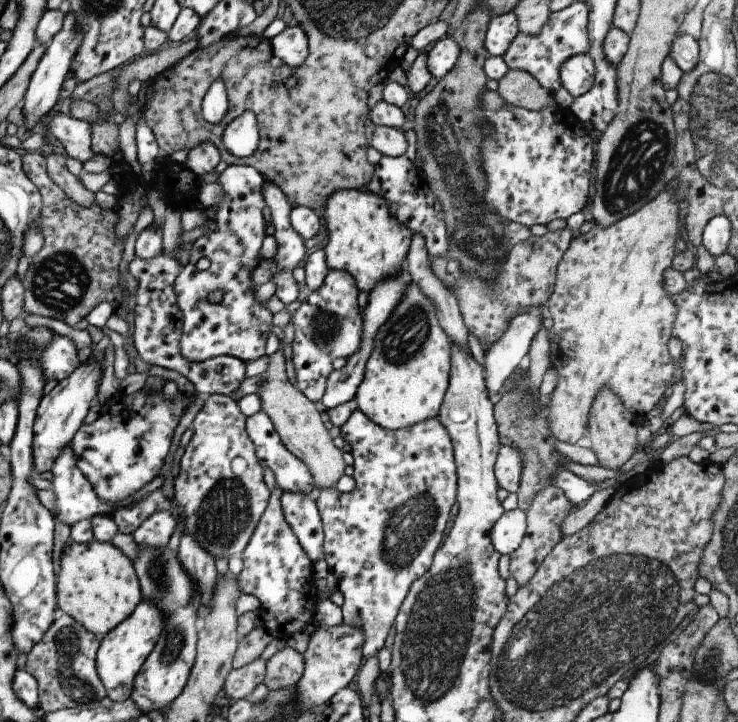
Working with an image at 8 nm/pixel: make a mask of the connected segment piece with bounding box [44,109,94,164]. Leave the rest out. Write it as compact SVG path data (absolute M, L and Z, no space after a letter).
M53 110L44 118L51 135L57 139L67 157L76 159L79 163L89 160L94 153L90 148L90 124L85 120L74 120L65 116L59 110Z

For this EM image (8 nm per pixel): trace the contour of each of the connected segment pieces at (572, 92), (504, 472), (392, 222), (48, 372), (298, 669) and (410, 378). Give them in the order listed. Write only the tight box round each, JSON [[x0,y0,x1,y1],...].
[[558,54,594,99],[494,445,522,494],[321,189,412,293],[33,333,81,383],[262,647,304,691],[354,280,452,431]]

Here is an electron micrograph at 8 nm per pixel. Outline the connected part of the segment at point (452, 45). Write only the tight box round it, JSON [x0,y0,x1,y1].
[426,37,459,79]

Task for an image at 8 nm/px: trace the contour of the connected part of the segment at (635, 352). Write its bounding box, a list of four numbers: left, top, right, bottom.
[545,188,695,444]

